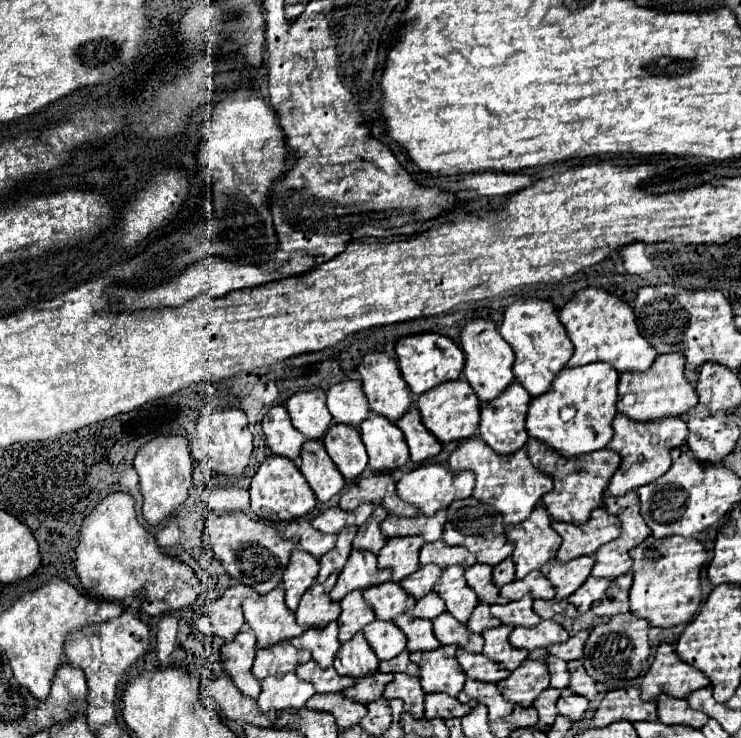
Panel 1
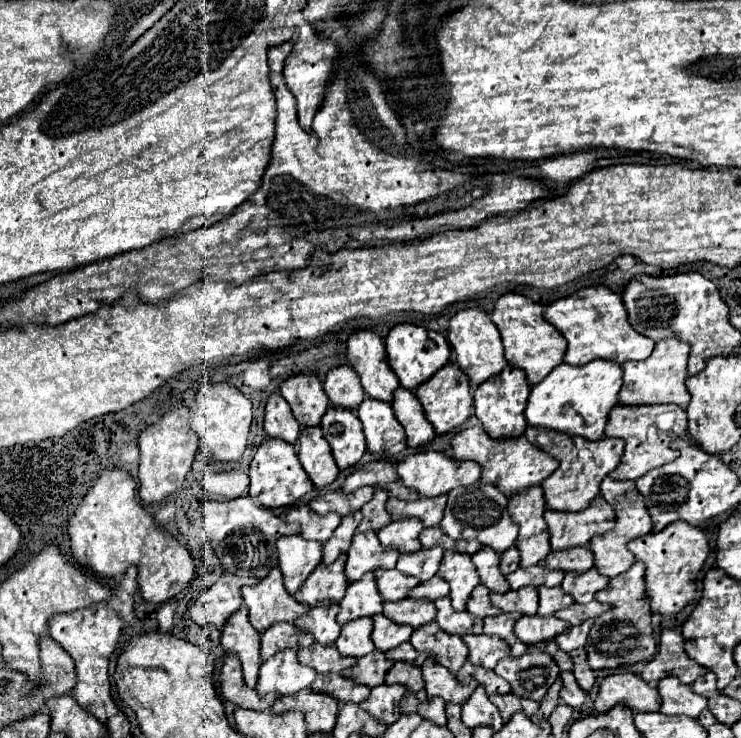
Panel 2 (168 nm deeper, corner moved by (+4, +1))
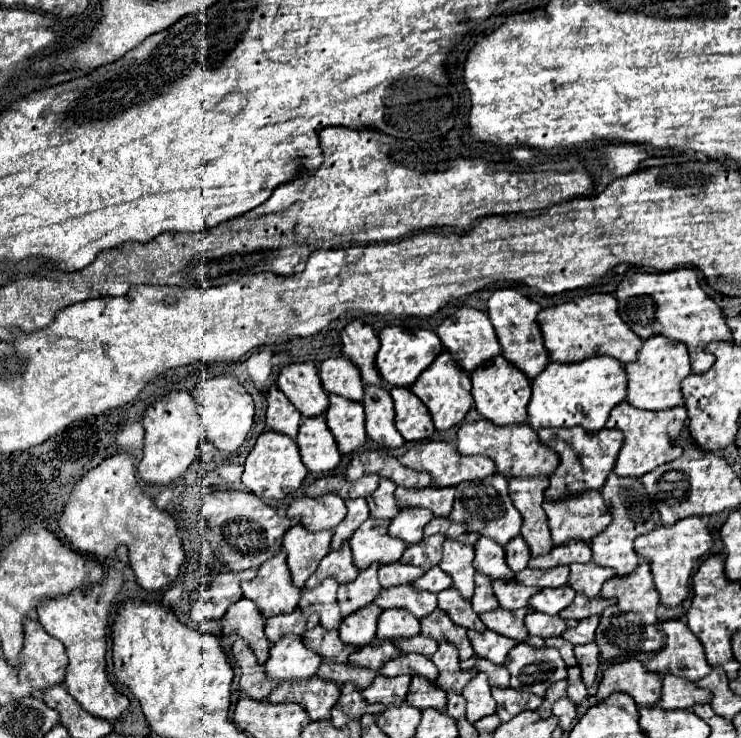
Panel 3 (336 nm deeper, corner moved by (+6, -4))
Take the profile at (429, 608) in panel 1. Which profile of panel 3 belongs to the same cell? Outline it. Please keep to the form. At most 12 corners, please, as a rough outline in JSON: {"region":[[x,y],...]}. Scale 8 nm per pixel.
{"region":[[436,565],[412,585],[430,593],[440,593],[452,579]]}

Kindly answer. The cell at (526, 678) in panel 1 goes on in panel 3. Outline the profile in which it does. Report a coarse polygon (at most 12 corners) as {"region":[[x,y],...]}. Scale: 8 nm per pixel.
{"region":[[518,643],[510,687],[544,695],[566,665],[558,649]]}

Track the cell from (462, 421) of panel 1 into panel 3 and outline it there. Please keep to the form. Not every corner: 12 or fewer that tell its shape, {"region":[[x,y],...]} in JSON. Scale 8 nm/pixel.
{"region":[[440,357],[410,389],[436,429],[460,423],[472,407],[470,373]]}

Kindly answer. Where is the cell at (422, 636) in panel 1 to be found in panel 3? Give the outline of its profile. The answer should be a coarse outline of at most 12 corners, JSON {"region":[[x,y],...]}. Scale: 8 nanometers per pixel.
{"region":[[412,585],[382,589],[382,609],[408,609],[418,619],[436,609],[434,593]]}

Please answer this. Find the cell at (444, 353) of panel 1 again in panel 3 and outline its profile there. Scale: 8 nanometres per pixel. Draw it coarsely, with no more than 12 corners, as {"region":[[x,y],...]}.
{"region":[[380,331],[376,369],[410,387],[438,357],[434,331]]}

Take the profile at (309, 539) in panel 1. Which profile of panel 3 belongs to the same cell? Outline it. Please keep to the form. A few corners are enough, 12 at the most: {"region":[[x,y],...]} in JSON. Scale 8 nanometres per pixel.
{"region":[[338,493],[296,497],[288,517],[308,531],[334,529],[346,515]]}

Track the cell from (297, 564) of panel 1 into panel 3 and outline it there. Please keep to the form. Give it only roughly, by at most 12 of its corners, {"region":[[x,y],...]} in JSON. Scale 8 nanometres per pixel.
{"region":[[288,529],[282,547],[296,587],[316,571],[334,533]]}

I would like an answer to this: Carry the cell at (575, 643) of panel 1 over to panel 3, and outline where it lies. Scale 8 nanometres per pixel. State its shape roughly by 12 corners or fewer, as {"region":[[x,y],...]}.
{"region":[[598,615],[582,619],[562,637],[572,645],[594,641]]}

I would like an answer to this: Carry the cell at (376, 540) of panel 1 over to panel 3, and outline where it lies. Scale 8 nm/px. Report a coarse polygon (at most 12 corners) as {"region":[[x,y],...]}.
{"region":[[382,477],[366,497],[370,517],[396,517],[396,483]]}

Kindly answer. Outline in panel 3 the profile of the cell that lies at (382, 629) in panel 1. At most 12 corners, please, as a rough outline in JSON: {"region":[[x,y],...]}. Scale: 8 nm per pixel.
{"region":[[386,609],[378,619],[378,637],[410,639],[420,621],[406,609]]}

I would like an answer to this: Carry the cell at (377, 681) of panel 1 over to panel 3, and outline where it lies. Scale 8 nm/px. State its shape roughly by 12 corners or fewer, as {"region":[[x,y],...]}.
{"region":[[374,637],[348,657],[354,665],[378,671],[400,651],[392,641]]}

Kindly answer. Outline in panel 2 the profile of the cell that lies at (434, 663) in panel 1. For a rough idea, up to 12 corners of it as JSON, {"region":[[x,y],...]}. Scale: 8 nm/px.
{"region":[[438,624],[414,630],[410,644],[456,674],[468,656],[460,636]]}

